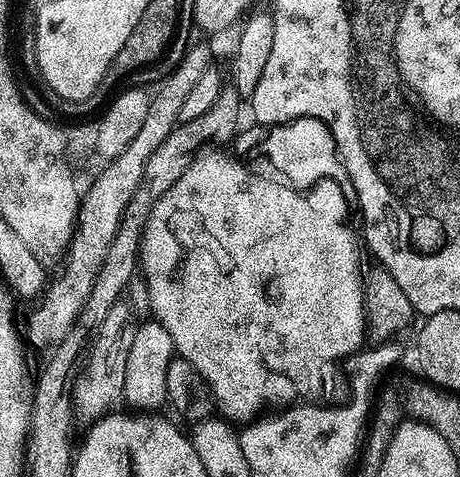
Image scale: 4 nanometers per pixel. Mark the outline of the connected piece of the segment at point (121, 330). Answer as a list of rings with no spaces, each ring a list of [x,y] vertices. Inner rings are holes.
[[[119,302],[108,310],[104,322],[100,322],[98,331],[92,337],[92,343],[85,357],[86,369],[77,373],[72,384],[72,409],[75,421],[83,420],[86,426],[101,420],[111,411],[114,403],[122,400],[124,388],[124,366],[128,362],[128,346],[132,346],[135,325],[130,324],[130,308],[126,302]]]

